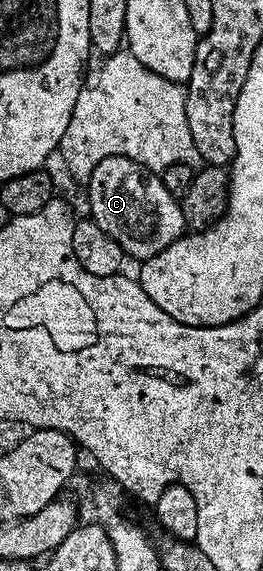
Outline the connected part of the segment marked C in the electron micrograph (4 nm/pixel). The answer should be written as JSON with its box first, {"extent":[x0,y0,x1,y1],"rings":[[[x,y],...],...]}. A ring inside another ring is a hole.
{"extent":[85,156,185,260],"rings":[[[109,156],[93,168],[90,178],[85,183],[87,202],[91,205],[89,217],[117,244],[121,244],[128,259],[146,260],[157,256],[169,244],[173,244],[185,233],[180,199],[175,198],[165,188],[158,173],[146,170],[141,164],[121,156]]]}

